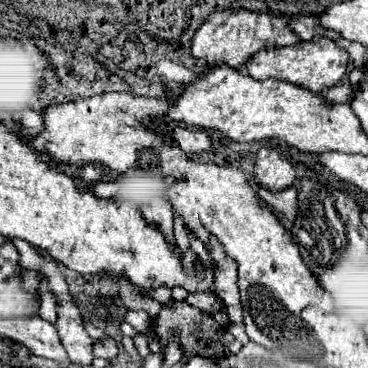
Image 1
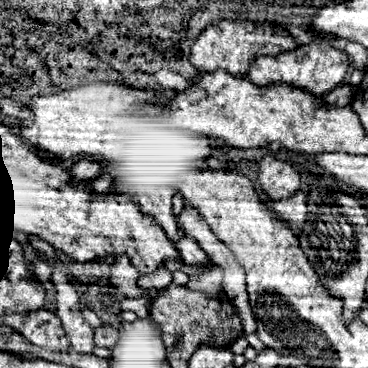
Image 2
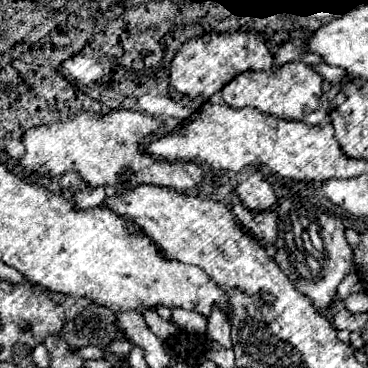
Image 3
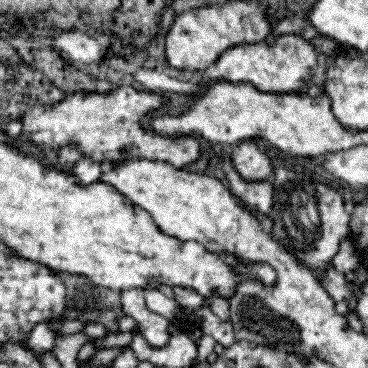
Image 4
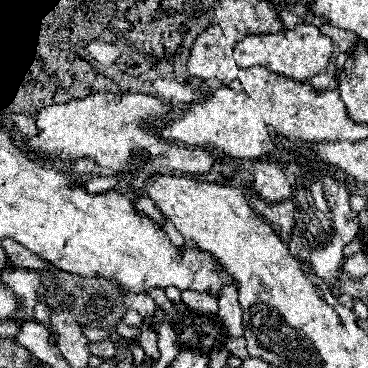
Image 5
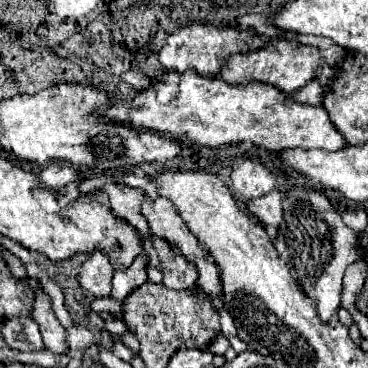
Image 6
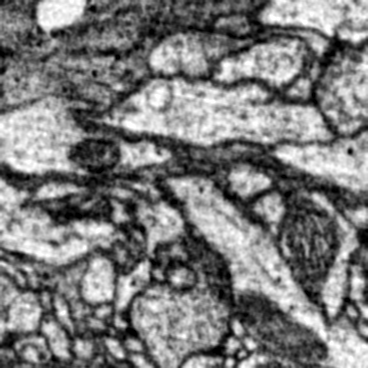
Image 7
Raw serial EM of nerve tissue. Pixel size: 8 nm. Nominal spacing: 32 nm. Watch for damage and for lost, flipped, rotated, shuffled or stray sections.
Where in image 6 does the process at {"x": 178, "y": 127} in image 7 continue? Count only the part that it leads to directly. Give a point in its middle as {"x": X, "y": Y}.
{"x": 205, "y": 109}

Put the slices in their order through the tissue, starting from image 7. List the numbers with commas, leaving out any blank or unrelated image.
7, 6, 2, 1, 5, 3, 4

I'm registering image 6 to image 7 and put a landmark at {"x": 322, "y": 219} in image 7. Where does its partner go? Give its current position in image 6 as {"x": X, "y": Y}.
{"x": 322, "y": 226}

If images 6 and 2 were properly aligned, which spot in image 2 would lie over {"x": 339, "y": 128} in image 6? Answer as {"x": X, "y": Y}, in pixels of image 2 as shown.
{"x": 367, "y": 132}

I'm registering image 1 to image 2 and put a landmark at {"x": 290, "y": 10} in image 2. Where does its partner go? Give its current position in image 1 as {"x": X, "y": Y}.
{"x": 292, "y": 7}

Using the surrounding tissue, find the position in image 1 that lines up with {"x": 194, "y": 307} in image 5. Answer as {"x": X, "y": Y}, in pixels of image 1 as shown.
{"x": 201, "y": 311}

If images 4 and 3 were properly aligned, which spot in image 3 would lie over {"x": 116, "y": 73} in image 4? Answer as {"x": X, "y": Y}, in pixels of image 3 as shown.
{"x": 121, "y": 97}

